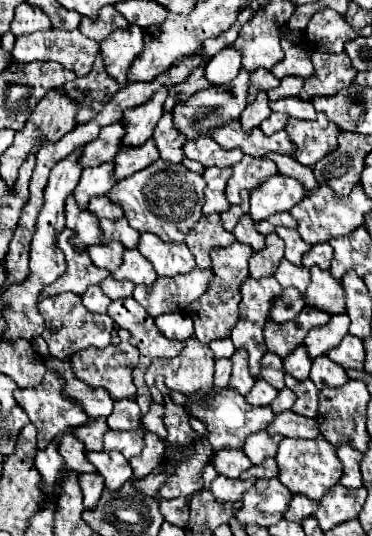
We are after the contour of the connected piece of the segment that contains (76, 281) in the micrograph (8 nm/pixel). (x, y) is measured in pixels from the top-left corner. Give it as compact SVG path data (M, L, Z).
M67 228L57 236L57 246L65 246L63 254L67 260L67 270L63 276L59 276L59 280L55 280L55 284L43 288L41 296L55 296L61 292L75 292L75 294L83 294L89 286L99 284L101 280L105 280L111 272L97 268L87 252L75 252L75 248L69 244L69 238L73 236L73 232Z

